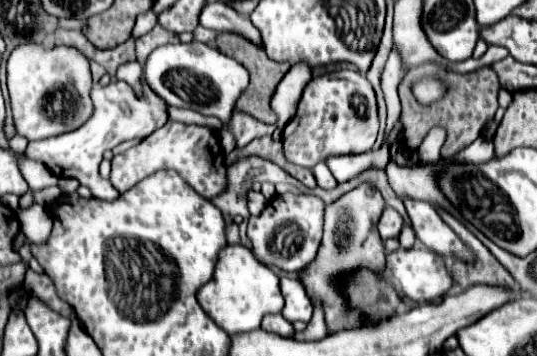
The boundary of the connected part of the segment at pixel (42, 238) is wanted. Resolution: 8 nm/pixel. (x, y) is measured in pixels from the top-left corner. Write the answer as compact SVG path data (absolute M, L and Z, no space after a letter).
M31 205L25 211L19 209L19 223L21 223L21 231L27 235L29 243L45 245L49 241L49 235L53 229L53 217L47 207Z

